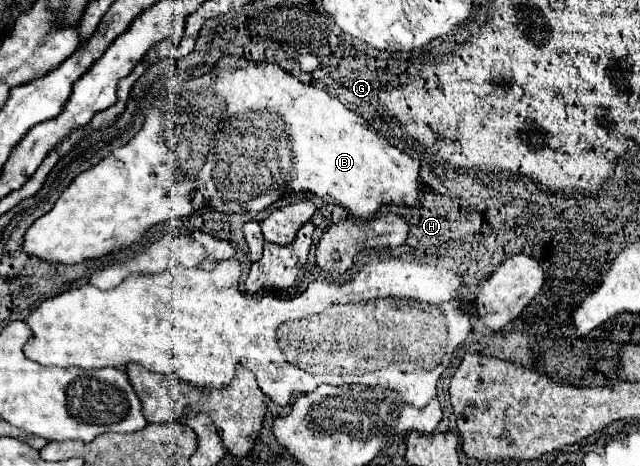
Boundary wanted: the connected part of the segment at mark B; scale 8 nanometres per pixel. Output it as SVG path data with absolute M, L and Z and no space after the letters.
M225 55L219 61L219 71L217 77L211 79L209 83L199 83L193 81L193 85L189 87L189 91L183 97L185 101L177 101L177 105L173 105L169 109L169 117L163 109L153 109L141 131L123 147L115 149L113 153L109 153L103 161L99 161L95 167L83 171L81 175L77 175L71 185L61 193L61 197L57 199L57 203L53 205L53 209L45 215L41 215L25 233L25 243L23 243L23 251L27 255L35 255L47 263L83 263L87 259L97 259L103 257L115 249L123 249L127 245L131 245L133 241L137 241L151 225L155 223L163 223L175 217L187 217L187 215L195 215L201 213L205 209L215 209L221 213L259 213L265 207L269 207L271 203L283 199L285 195L291 193L301 193L301 191L311 191L317 197L321 197L325 203L331 205L339 205L345 207L353 217L371 217L383 203L405 203L405 205L417 205L417 197L419 197L419 161L409 157L407 153L401 153L395 145L391 145L381 133L377 133L361 115L357 115L355 111L351 111L349 107L345 107L339 99L331 97L327 91L311 87L301 83L297 77L289 75L287 71L283 71L279 65L275 63L249 63L245 57L233 57L233 55Z

